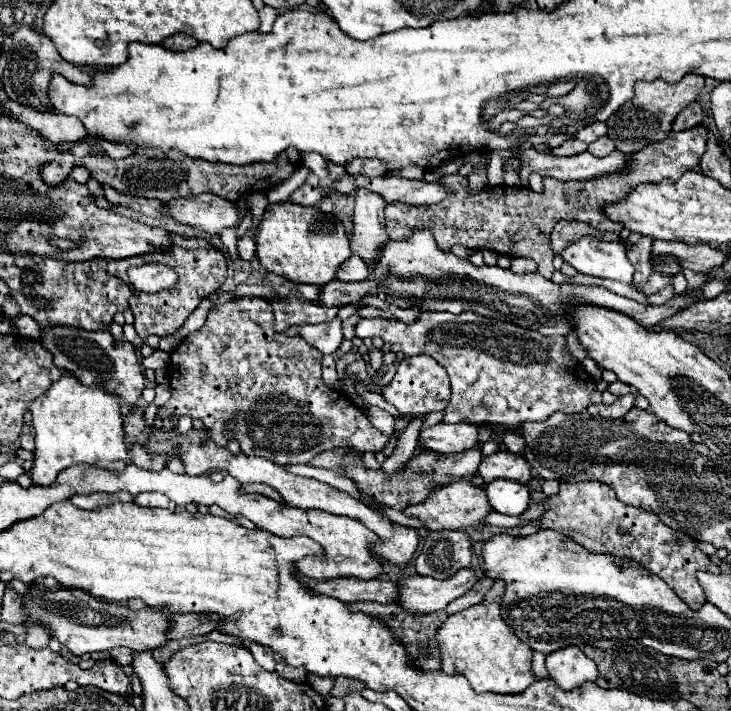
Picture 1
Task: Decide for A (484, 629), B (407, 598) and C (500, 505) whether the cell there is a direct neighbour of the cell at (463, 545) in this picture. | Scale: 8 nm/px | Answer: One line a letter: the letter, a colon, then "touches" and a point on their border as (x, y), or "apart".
A: apart
B: touches (441, 579)
C: apart

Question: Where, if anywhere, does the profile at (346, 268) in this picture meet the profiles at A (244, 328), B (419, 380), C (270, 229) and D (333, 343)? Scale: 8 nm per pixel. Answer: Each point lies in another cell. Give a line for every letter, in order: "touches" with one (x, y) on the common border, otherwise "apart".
A: apart
B: apart
C: touches (340, 264)
D: apart

